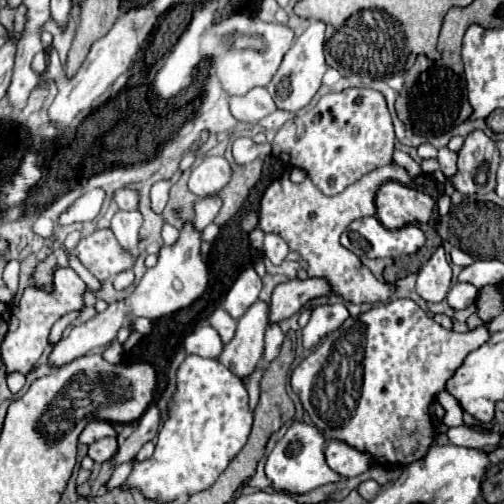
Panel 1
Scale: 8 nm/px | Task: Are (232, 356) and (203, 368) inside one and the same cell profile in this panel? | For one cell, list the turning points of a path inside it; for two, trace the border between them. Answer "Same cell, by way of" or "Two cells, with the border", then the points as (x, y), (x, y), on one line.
Two cells, with the border (217, 359), (233, 375), (236, 375), (244, 382)

